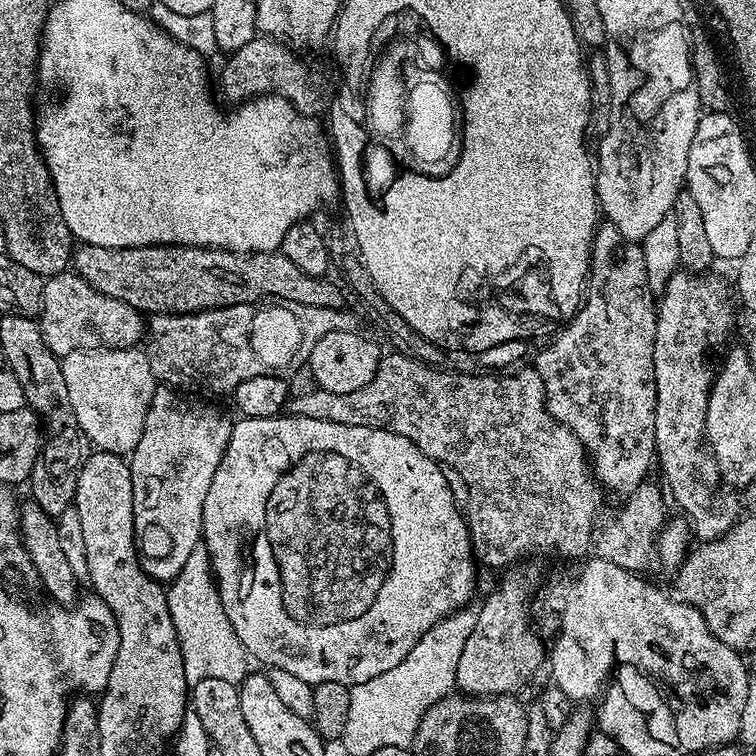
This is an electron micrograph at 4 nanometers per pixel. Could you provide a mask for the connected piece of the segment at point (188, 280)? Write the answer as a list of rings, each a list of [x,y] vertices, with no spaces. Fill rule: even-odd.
[[[80,244],[73,251],[71,267],[76,275],[94,286],[94,290],[110,298],[118,298],[118,302],[126,302],[126,306],[134,306],[141,314],[205,312],[211,308],[225,308],[235,304],[256,304],[269,298],[323,308],[343,308],[346,304],[339,286],[331,284],[331,279],[303,273],[279,250],[241,254],[227,252],[225,248],[183,248],[181,244],[151,244],[149,248],[107,248]]]

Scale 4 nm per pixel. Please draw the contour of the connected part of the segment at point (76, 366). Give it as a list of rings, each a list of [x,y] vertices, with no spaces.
[[[134,347],[71,352],[62,357],[60,365],[74,418],[78,418],[78,426],[93,449],[132,453],[138,446],[138,438],[142,438],[146,410],[158,387],[158,381],[150,370],[147,351]]]

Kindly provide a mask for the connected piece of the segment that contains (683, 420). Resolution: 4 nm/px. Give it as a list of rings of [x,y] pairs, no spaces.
[[[677,270],[673,273],[672,277],[670,277],[669,281],[666,282],[666,286],[663,290],[663,292],[659,293],[658,296],[658,303],[656,305],[656,337],[654,338],[654,382],[656,383],[656,409],[654,410],[654,434],[656,435],[656,460],[658,461],[658,468],[661,468],[662,471],[664,471],[664,480],[663,483],[666,485],[667,488],[667,484],[668,483],[668,488],[667,491],[670,493],[671,496],[671,492],[672,491],[672,496],[674,499],[676,499],[676,504],[678,507],[681,508],[682,511],[682,516],[683,519],[688,521],[688,526],[691,532],[691,535],[693,537],[697,536],[697,541],[700,542],[707,542],[709,540],[716,540],[717,538],[719,538],[719,536],[724,536],[726,535],[726,533],[728,533],[729,530],[731,530],[733,528],[733,526],[735,526],[737,519],[738,519],[738,513],[736,513],[736,508],[737,508],[737,512],[738,512],[738,500],[736,497],[736,500],[733,495],[733,493],[731,491],[726,490],[725,485],[722,483],[721,479],[720,479],[720,471],[718,470],[717,466],[716,466],[716,460],[714,459],[714,457],[712,457],[711,451],[709,451],[709,449],[706,447],[706,437],[704,434],[704,427],[706,426],[706,410],[708,409],[708,393],[711,392],[712,390],[712,382],[714,379],[714,372],[713,369],[708,369],[708,360],[706,357],[704,357],[704,355],[707,354],[708,352],[708,347],[711,346],[712,343],[715,342],[716,339],[719,338],[720,335],[723,334],[724,331],[727,330],[728,328],[728,323],[731,322],[732,320],[732,304],[730,301],[728,301],[728,292],[729,292],[729,296],[730,296],[730,288],[728,285],[728,288],[726,285],[723,284],[722,281],[719,280],[718,277],[716,276],[712,276],[713,274],[701,274],[698,272],[689,272],[687,270]]]

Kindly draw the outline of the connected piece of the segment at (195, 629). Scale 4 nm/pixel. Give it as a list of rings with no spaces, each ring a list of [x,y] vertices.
[[[201,544],[194,548],[166,591],[188,684],[191,686],[204,678],[213,678],[238,686],[250,671],[250,657],[226,617],[212,571],[212,560],[205,546]]]

